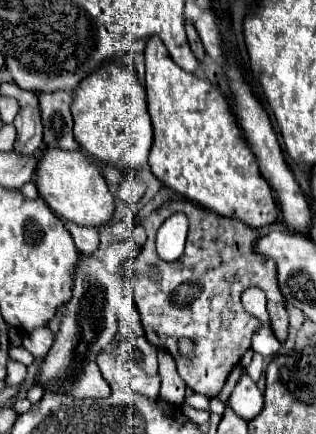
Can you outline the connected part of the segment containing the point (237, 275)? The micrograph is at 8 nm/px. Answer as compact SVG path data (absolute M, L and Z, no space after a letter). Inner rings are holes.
M170 201L170 203L164 203L160 205L158 211L150 213L148 217L144 217L140 221L148 233L148 239L146 243L142 245L140 249L140 255L132 261L128 261L124 265L124 275L122 279L126 279L130 285L132 285L132 295L134 295L134 301L138 305L138 311L140 311L140 319L142 319L142 325L144 325L144 333L146 333L146 339L158 347L158 349L164 349L168 351L174 361L176 361L176 367L178 367L178 375L184 379L184 383L194 391L194 393L200 393L200 395L206 395L208 399L214 399L218 397L218 391L222 391L230 371L240 363L242 355L250 349L250 341L252 341L252 335L254 331L258 331L258 319L252 317L250 313L244 311L242 303L240 303L240 293L248 287L260 287L264 293L266 293L266 299L268 299L268 315L270 315L270 327L274 331L274 335L278 337L280 343L286 341L286 335L288 335L288 313L286 313L286 305L284 305L284 297L278 289L278 281L276 281L276 265L262 257L262 255L256 255L252 251L252 243L258 239L258 231L246 227L244 223L240 221L234 221L234 219L222 219L210 211L204 211L200 207L196 207L194 203L190 201ZM174 213L186 213L188 217L188 239L186 239L186 249L182 253L180 259L176 261L162 261L156 253L156 247L154 247L154 241L156 241L156 231L160 229L160 225L172 217ZM148 263L156 263L160 267L160 273L162 273L162 281L160 283L154 283L148 273L146 273L146 265ZM180 337L186 337L186 339L192 339L194 345L196 345L196 351L194 351L194 357L192 361L180 357L178 353L178 339Z

